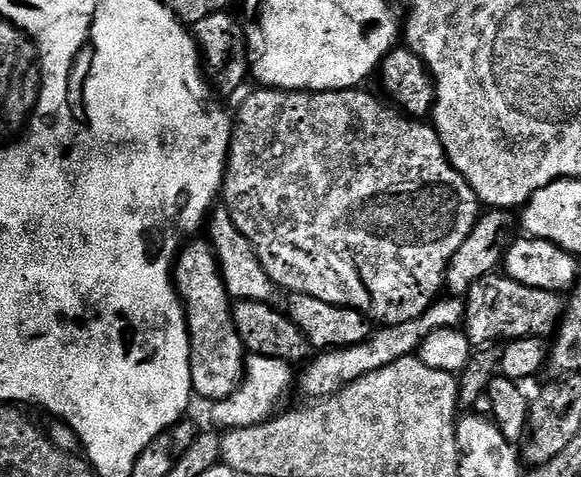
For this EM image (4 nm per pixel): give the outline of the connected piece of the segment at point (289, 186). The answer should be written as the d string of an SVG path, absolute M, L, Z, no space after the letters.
M256 88L241 104L240 111L235 111L234 114L228 166L224 169L222 202L228 207L230 216L234 216L238 232L250 240L256 249L258 260L262 260L262 268L266 268L270 280L281 291L314 296L314 300L326 300L326 304L335 306L349 306L350 309L365 314L373 323L397 326L420 318L441 297L446 286L448 265L476 227L476 220L482 213L482 203L470 184L466 184L464 177L450 164L435 129L381 102L374 95L367 94L364 88L317 91Z

